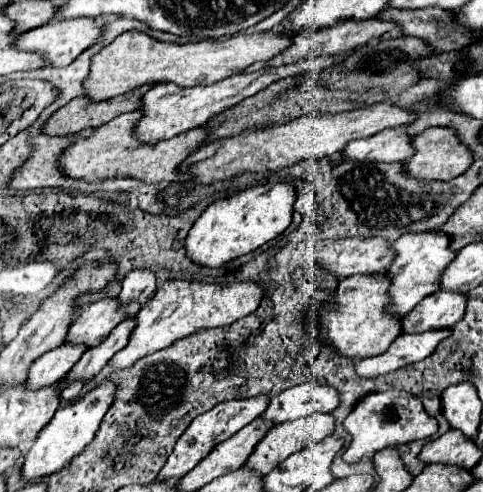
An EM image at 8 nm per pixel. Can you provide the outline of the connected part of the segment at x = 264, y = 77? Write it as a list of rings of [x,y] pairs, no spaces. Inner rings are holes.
[[[344,54],[340,56],[320,56],[320,58],[304,58],[296,64],[288,64],[288,66],[268,66],[262,68],[258,72],[252,74],[234,74],[230,78],[224,78],[220,82],[214,82],[210,86],[192,86],[192,88],[180,88],[176,84],[156,84],[152,86],[140,102],[140,120],[134,126],[134,136],[142,142],[142,144],[158,144],[162,140],[168,140],[180,132],[188,132],[192,128],[202,126],[204,122],[208,122],[208,118],[212,118],[212,114],[220,114],[220,110],[224,110],[224,106],[234,106],[236,102],[260,92],[262,88],[270,86],[272,82],[284,78],[286,74],[300,74],[300,70],[324,70],[324,66],[332,66],[332,62],[338,62],[340,58],[344,58]]]

